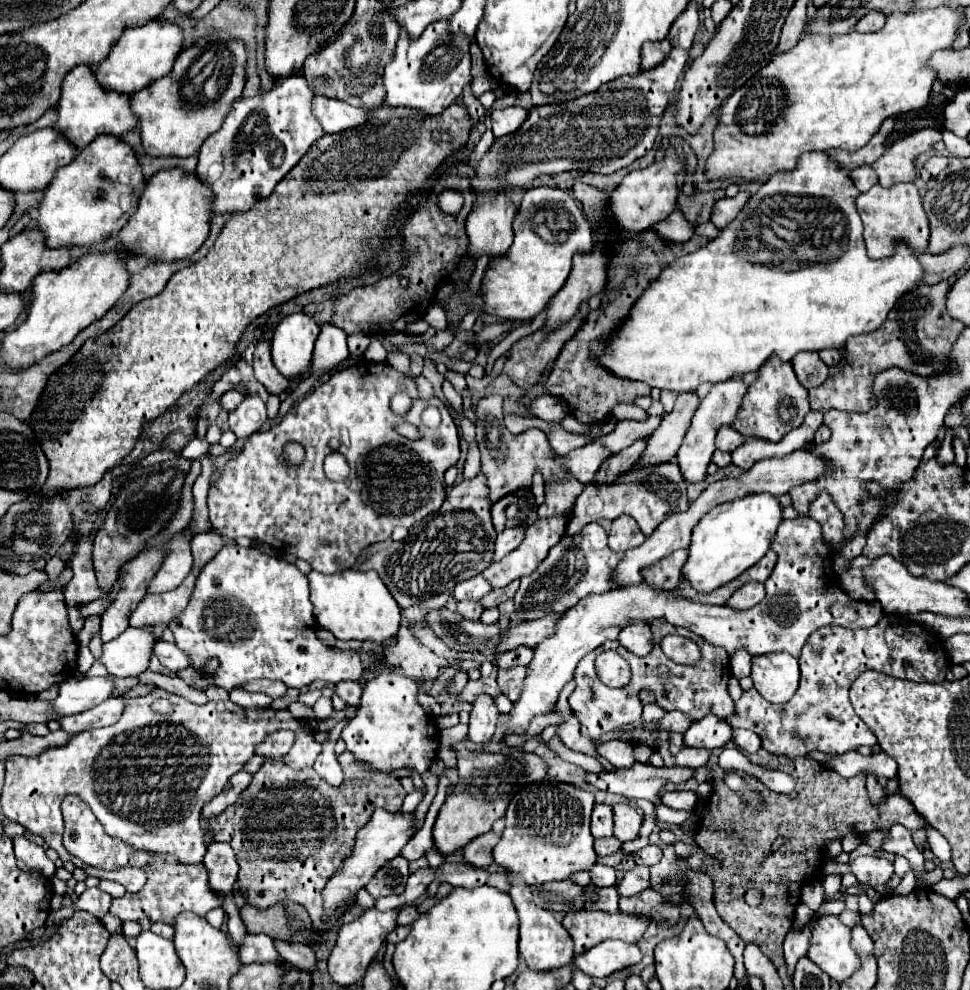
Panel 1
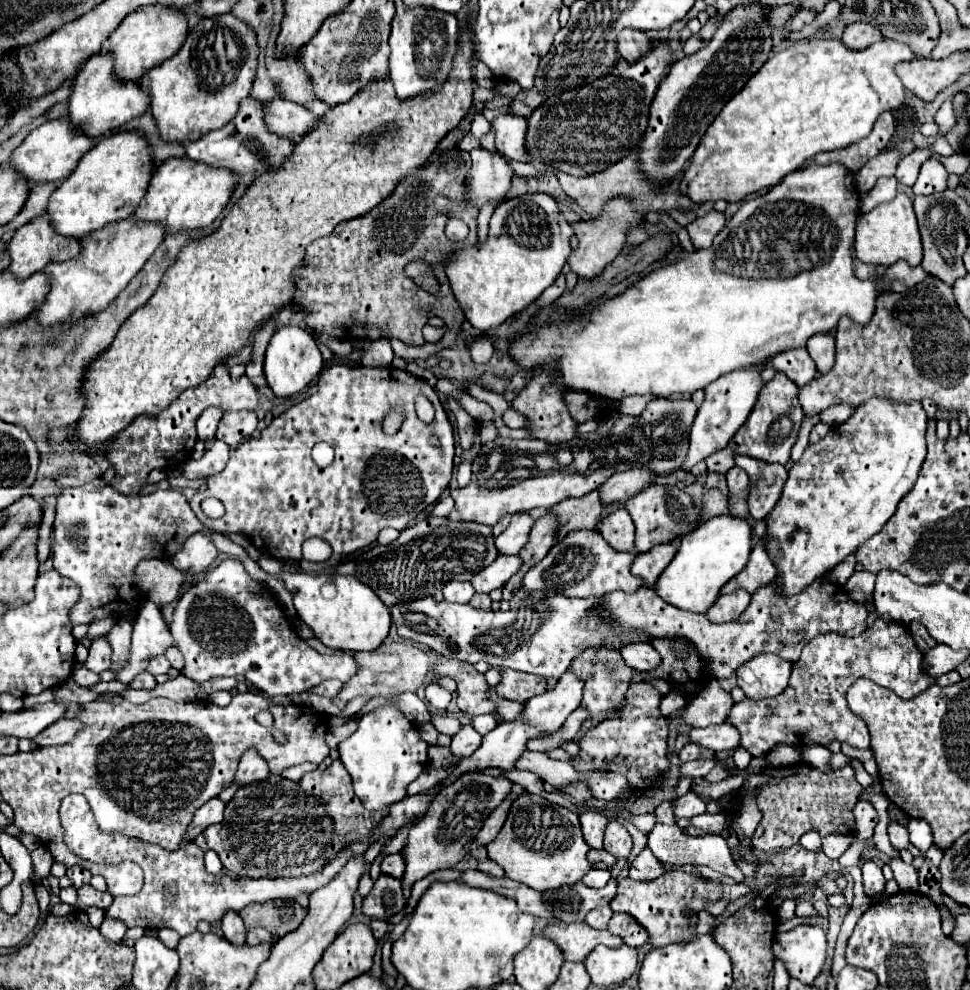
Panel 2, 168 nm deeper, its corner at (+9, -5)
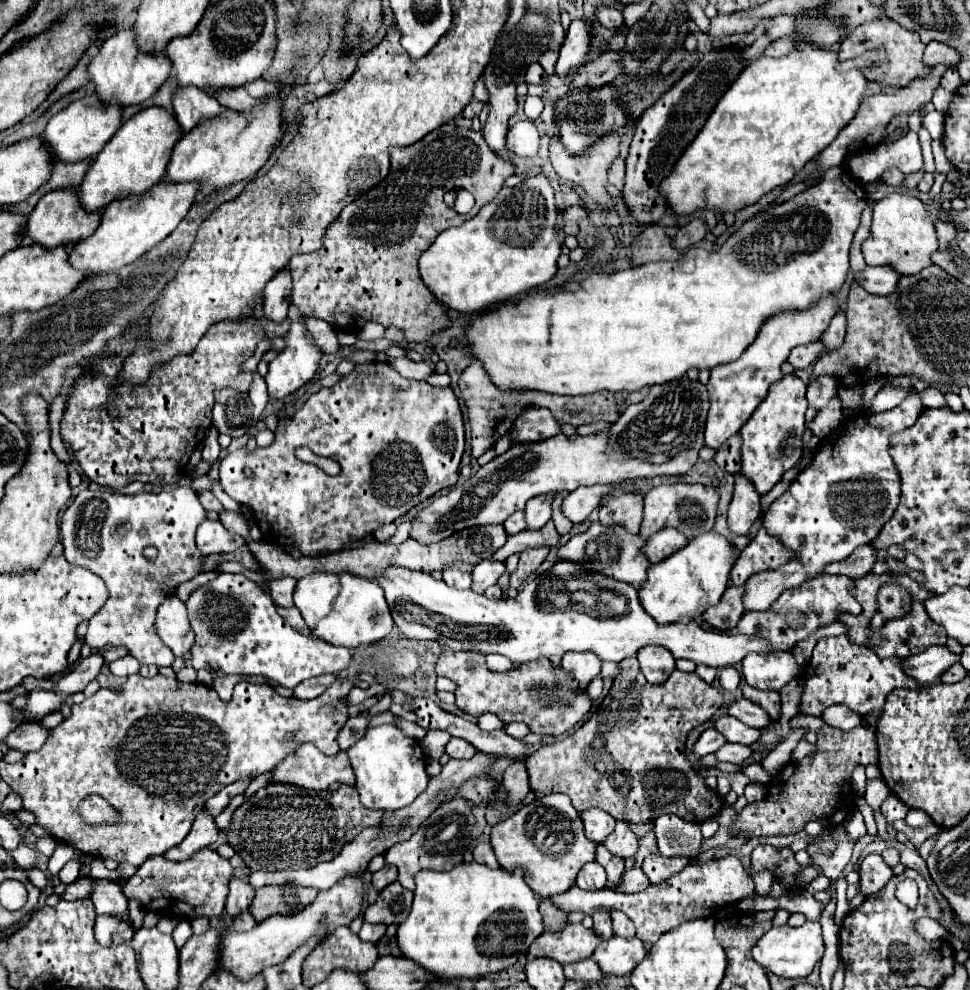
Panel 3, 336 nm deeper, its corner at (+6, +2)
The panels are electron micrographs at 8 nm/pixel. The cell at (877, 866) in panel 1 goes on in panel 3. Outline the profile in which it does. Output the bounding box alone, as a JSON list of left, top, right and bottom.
[860,855,892,897]

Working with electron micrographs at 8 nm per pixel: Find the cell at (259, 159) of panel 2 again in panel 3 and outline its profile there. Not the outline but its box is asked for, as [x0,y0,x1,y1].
[172,87,224,131]

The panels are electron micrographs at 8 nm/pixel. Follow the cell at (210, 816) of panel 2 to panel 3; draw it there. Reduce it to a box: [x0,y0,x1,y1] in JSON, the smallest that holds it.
[164,811,218,861]

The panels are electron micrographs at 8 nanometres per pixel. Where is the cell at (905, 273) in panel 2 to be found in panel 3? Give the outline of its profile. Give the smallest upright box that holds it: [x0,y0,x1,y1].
[856,267,900,295]

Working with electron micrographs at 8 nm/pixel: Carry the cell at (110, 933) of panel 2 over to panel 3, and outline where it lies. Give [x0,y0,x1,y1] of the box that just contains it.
[92,879,128,915]

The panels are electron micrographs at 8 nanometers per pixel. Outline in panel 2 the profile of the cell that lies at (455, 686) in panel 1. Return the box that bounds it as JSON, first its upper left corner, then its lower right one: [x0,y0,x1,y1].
[427,682,451,710]

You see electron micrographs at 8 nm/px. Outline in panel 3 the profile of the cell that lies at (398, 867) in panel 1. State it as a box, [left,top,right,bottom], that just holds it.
[364,881,412,925]

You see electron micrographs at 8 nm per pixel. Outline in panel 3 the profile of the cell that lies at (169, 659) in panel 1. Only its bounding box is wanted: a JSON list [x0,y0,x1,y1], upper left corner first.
[60,487,206,665]

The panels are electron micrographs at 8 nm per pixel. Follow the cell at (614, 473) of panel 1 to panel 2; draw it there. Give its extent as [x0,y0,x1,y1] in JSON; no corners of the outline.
[551,488,603,540]

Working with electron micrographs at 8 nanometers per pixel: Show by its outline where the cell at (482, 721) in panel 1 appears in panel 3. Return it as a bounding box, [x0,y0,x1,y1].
[446,737,476,759]

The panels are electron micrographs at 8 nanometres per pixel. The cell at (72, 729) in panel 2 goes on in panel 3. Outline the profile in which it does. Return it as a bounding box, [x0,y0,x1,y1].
[4,723,50,753]

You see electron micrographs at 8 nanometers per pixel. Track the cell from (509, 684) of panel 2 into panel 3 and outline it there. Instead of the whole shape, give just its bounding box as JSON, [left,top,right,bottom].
[436,649,592,735]

